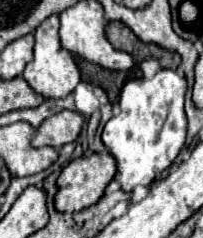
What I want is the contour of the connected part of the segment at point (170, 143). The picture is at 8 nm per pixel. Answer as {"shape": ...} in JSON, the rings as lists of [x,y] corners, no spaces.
{"shape":[[[161,69],[153,79],[127,81],[121,89],[119,113],[107,121],[103,143],[117,161],[115,179],[123,191],[131,193],[137,185],[151,185],[179,155],[187,135],[187,117],[183,111],[185,91],[187,79],[171,69]]]}

